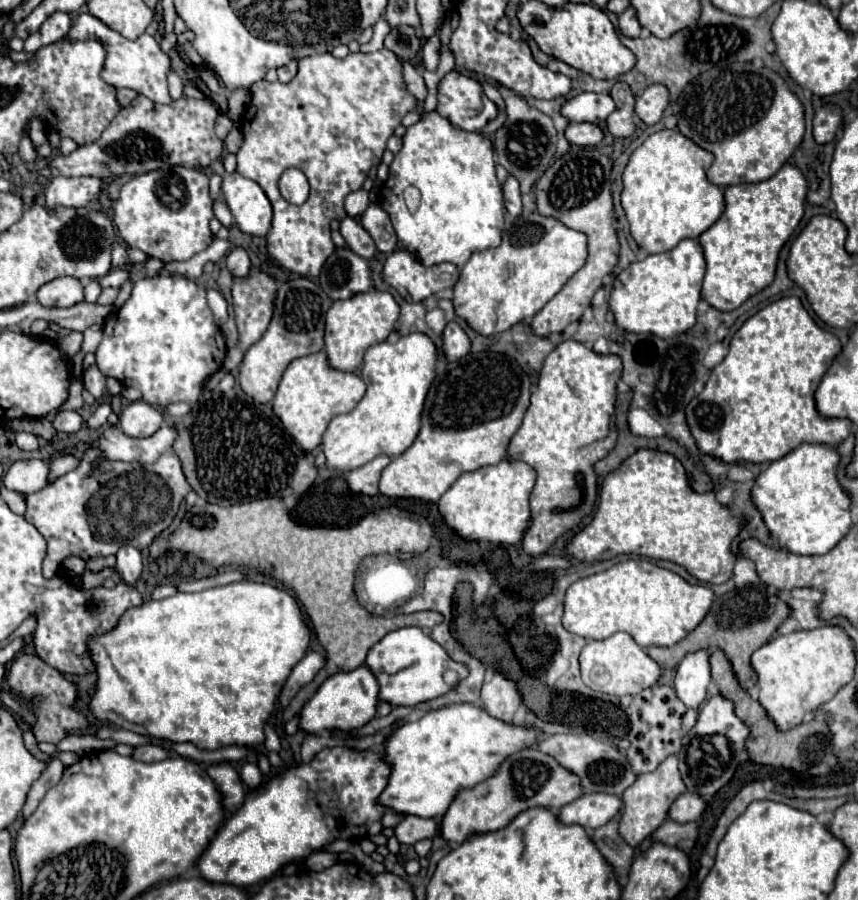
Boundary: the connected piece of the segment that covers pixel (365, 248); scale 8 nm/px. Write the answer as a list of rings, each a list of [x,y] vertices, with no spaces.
[[[345,217],[345,219],[341,221],[341,235],[345,237],[347,245],[349,245],[357,255],[361,255],[361,257],[371,259],[371,257],[377,253],[377,247],[375,247],[375,243],[373,243],[371,235],[363,229],[363,225],[361,225],[357,219]]]

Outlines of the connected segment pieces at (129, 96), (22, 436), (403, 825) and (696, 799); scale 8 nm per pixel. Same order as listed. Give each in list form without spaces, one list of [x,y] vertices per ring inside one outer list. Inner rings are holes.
[[[117,89],[117,103],[119,103],[119,107],[121,107],[121,109],[129,107],[137,95],[139,95],[139,93],[133,91],[133,89]]]
[[[17,433],[15,443],[17,443],[17,447],[23,449],[23,451],[35,451],[35,449],[39,449],[37,437],[33,437],[33,435],[29,435],[29,433]]]
[[[407,815],[395,827],[395,835],[397,835],[399,843],[405,843],[405,845],[413,845],[415,841],[421,841],[421,839],[433,839],[435,833],[437,833],[437,821],[423,819],[417,815]]]
[[[683,793],[679,795],[671,809],[669,809],[669,819],[679,821],[679,823],[687,823],[687,821],[697,821],[705,811],[705,801],[701,795],[697,793]]]

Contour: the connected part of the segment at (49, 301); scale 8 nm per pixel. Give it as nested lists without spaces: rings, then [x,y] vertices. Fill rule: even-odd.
[[[57,277],[37,291],[37,301],[45,307],[71,307],[85,299],[85,287],[75,277]]]

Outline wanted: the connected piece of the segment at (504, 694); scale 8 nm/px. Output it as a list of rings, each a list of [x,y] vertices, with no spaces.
[[[497,671],[489,681],[483,683],[481,705],[485,707],[485,711],[489,711],[489,715],[497,719],[511,721],[521,701],[523,699],[517,683],[505,677],[501,671]]]

